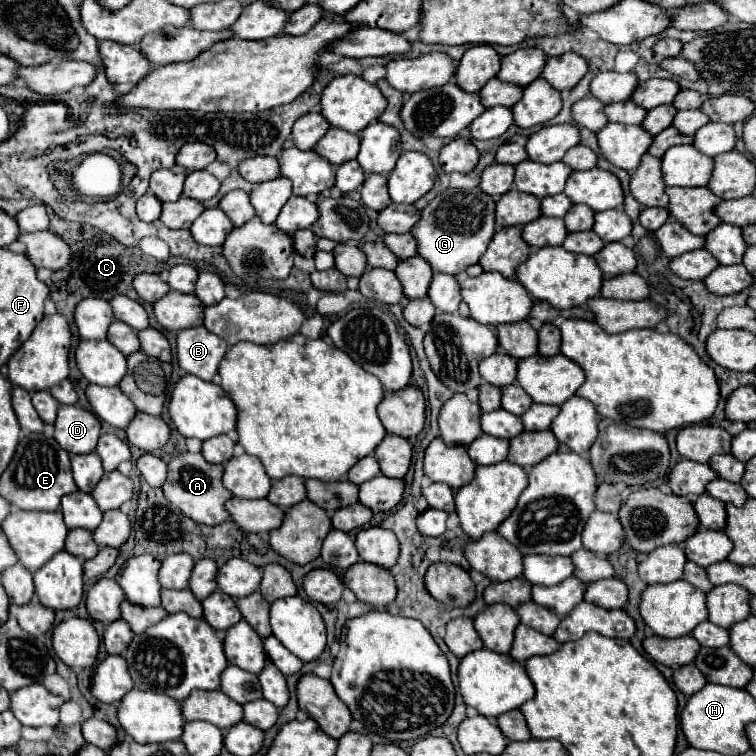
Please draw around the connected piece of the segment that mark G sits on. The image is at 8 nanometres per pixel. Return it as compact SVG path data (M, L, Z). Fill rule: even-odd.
M446 189L422 211L420 221L412 227L412 235L418 241L418 255L424 257L434 271L458 275L466 267L476 265L486 251L490 237L496 233L494 217L494 197L486 195L482 189L458 191Z

